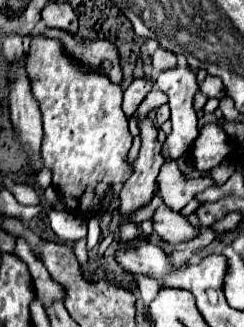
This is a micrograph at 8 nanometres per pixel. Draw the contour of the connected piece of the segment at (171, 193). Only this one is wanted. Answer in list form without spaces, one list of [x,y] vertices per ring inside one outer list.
[[[167,162],[159,172],[159,196],[165,200],[165,204],[179,212],[195,194],[215,186],[215,180],[211,176],[199,176],[199,178],[187,178],[179,174],[175,162]]]

